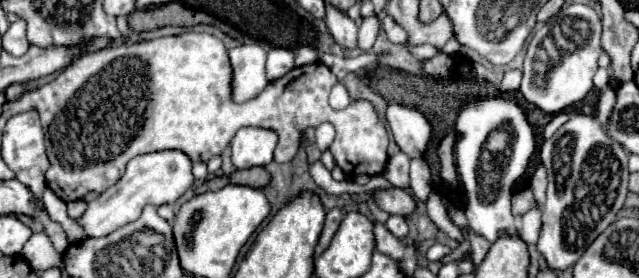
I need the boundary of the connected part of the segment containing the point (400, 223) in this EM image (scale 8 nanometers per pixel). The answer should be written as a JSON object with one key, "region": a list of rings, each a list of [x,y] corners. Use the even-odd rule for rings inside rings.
{"region":[[[390,216],[390,218],[386,220],[386,228],[388,228],[396,238],[408,236],[408,224],[406,224],[406,220],[404,220],[402,216]]]}

